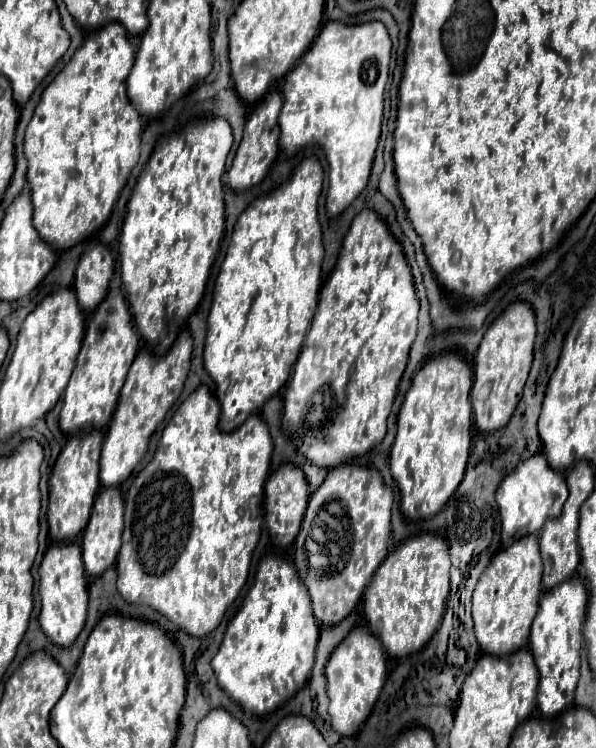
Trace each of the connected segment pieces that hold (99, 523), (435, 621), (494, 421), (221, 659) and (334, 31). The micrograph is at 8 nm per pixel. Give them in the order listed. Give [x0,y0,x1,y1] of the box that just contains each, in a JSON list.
[[81,489,123,577],[363,533,451,657],[471,301,535,431],[211,555,319,715],[279,21,391,217]]

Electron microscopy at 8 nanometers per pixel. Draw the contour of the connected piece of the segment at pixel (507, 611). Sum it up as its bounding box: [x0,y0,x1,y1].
[473,535,543,657]

